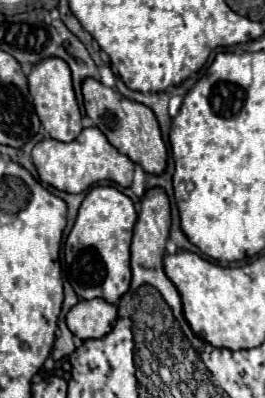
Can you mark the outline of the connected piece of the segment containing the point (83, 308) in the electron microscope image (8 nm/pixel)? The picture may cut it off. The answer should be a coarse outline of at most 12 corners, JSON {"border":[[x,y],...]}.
{"border":[[78,301],[66,315],[80,339],[100,339],[116,323],[116,305]]}

